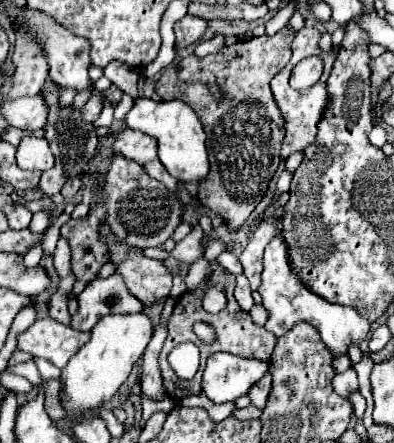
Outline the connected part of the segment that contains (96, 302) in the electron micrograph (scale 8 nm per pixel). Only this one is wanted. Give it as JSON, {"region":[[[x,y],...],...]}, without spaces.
{"region":[[[114,272],[112,276],[98,278],[84,288],[78,298],[78,314],[72,316],[72,328],[90,332],[102,316],[140,312],[142,308],[142,302],[128,292],[122,274]]]}

